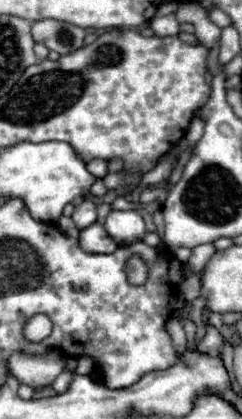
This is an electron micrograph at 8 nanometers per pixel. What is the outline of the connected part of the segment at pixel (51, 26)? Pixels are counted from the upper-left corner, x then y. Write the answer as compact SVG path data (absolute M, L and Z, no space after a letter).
M40 19L32 23L32 39L60 55L68 55L80 49L84 43L84 35L86 35L84 29L64 23L64 21Z

